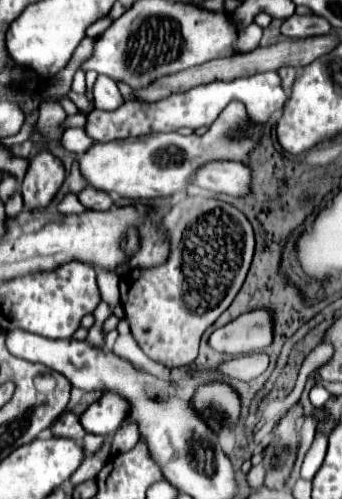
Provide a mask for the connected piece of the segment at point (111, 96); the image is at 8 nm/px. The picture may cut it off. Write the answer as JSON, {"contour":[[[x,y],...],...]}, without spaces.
{"contour":[[[97,76],[93,94],[95,94],[95,108],[99,108],[99,110],[117,110],[123,104],[123,100],[121,100],[123,96],[111,78]]]}

